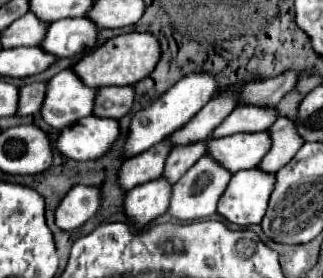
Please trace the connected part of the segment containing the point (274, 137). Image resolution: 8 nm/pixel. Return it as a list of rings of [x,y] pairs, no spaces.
[[[278,118],[268,128],[268,132],[270,132],[272,146],[270,146],[270,152],[266,152],[266,156],[256,168],[260,168],[262,172],[278,172],[282,166],[286,166],[292,160],[292,156],[300,150],[304,142],[294,130],[294,124],[290,118]]]

